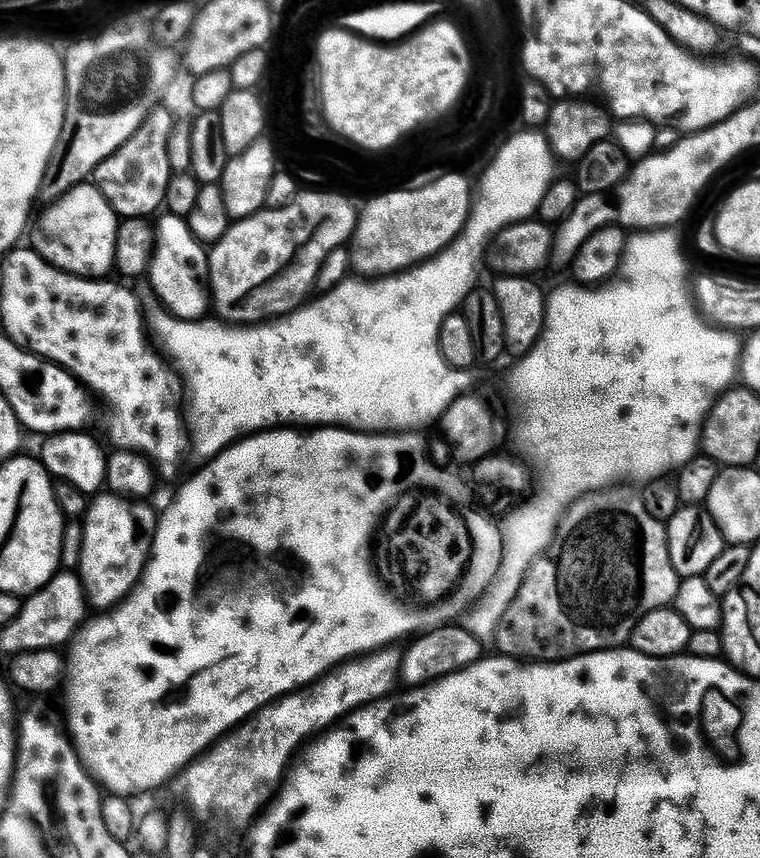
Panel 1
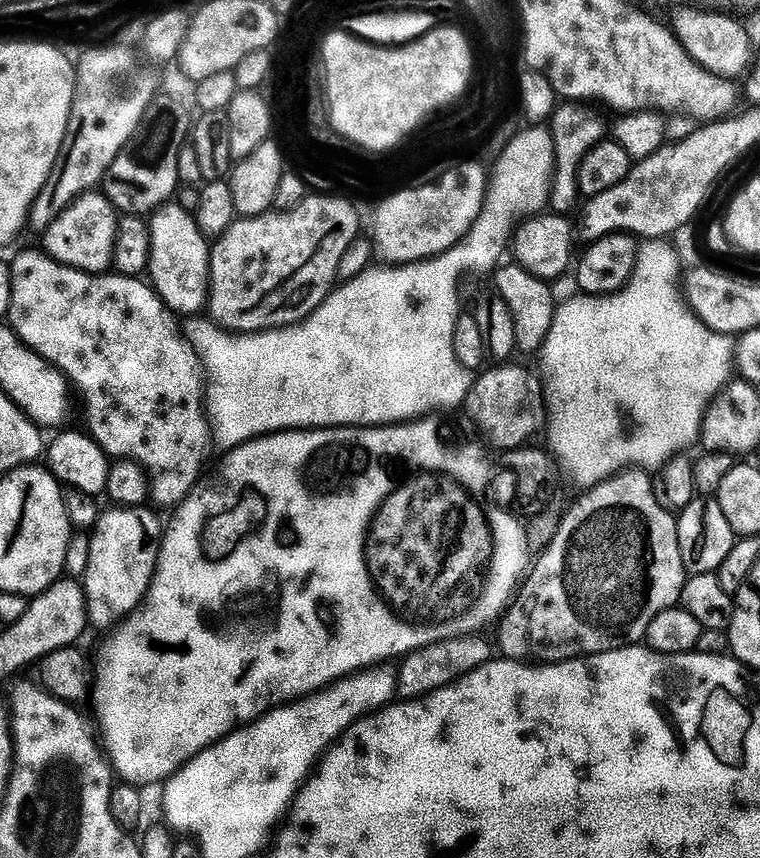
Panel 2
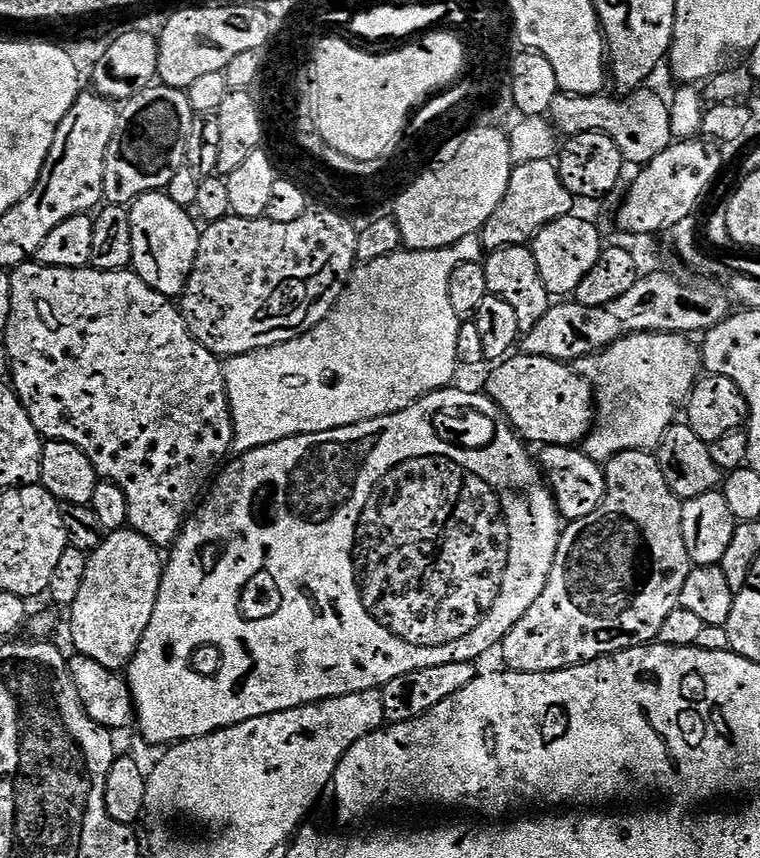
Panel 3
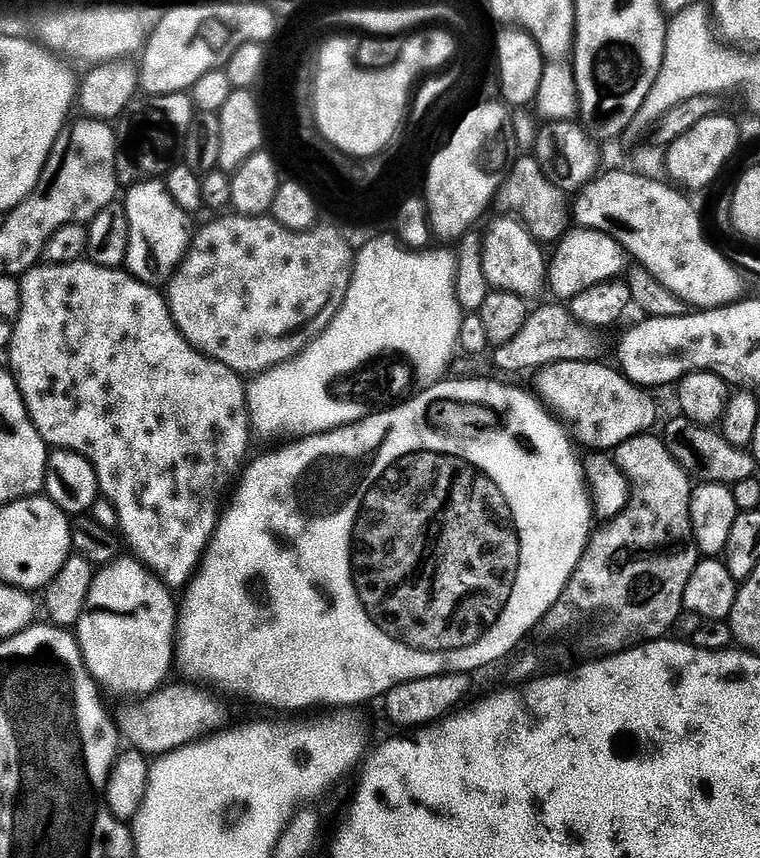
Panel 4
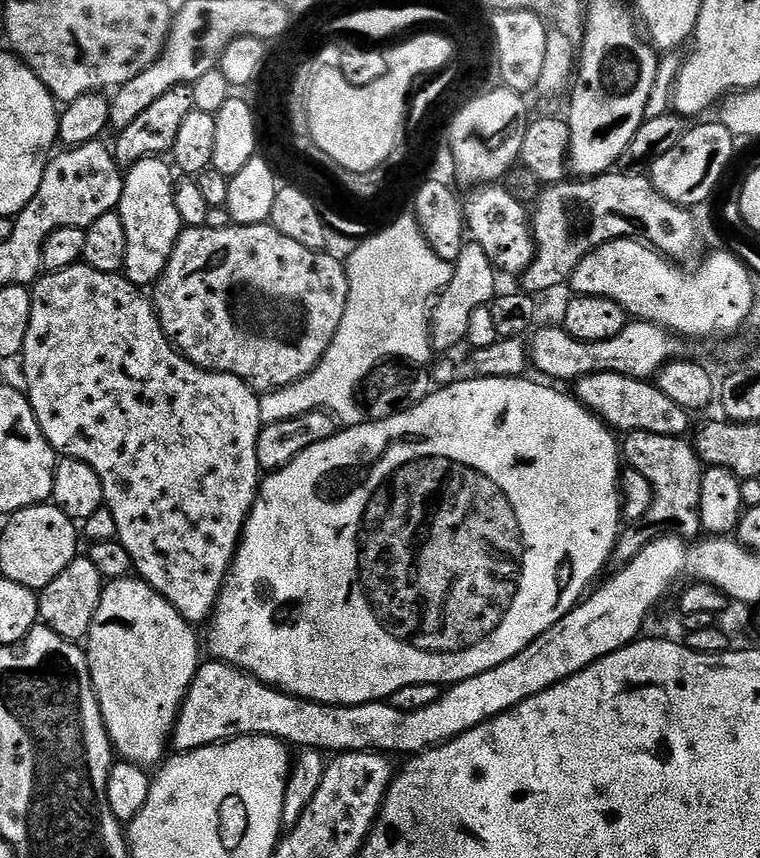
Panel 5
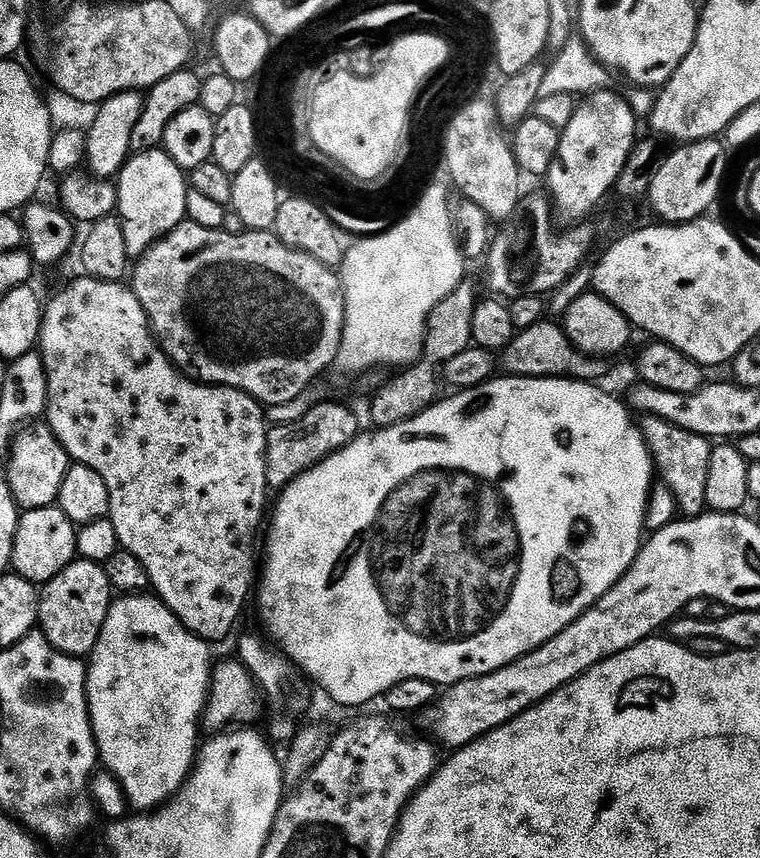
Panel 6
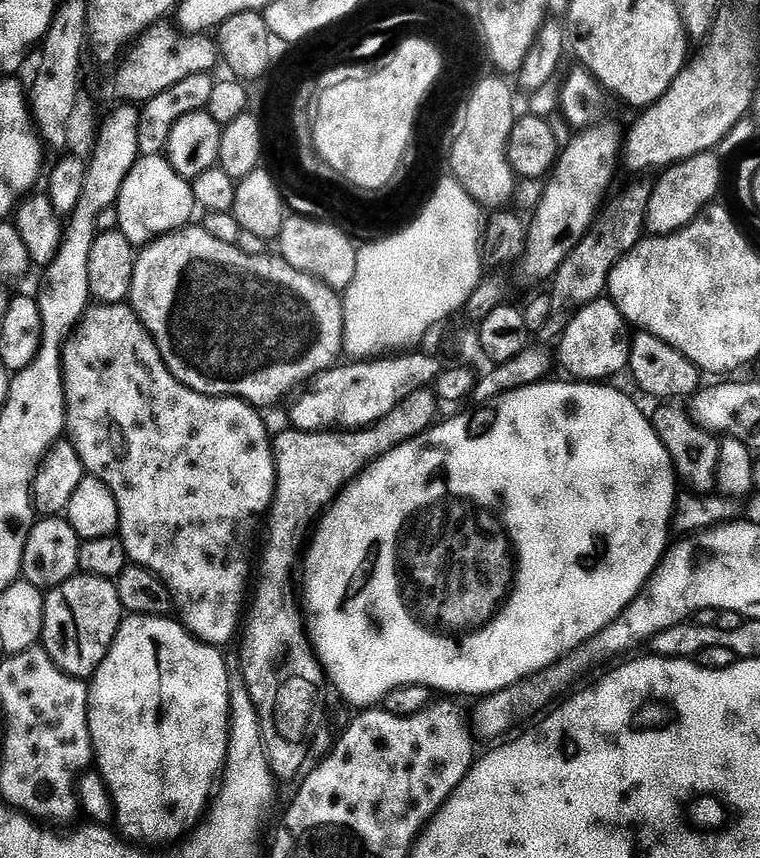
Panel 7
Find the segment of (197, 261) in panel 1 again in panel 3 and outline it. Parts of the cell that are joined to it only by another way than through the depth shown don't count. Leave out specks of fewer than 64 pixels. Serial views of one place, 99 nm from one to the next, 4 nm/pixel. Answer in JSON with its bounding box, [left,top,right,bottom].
[130,192,201,298]

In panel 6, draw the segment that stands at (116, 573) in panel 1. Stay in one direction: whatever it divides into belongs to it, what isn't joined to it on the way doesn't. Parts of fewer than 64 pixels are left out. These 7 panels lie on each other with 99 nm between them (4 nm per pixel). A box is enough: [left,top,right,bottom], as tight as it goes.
[86,594,214,814]

